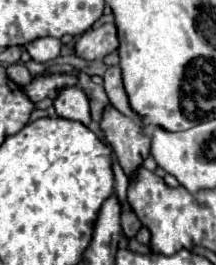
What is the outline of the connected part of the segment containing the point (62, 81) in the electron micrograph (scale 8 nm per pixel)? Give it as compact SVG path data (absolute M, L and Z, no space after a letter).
M49 75L49 77L33 77L33 83L25 87L25 93L33 103L39 103L45 97L55 97L57 91L65 85L77 85L77 79L71 75Z

